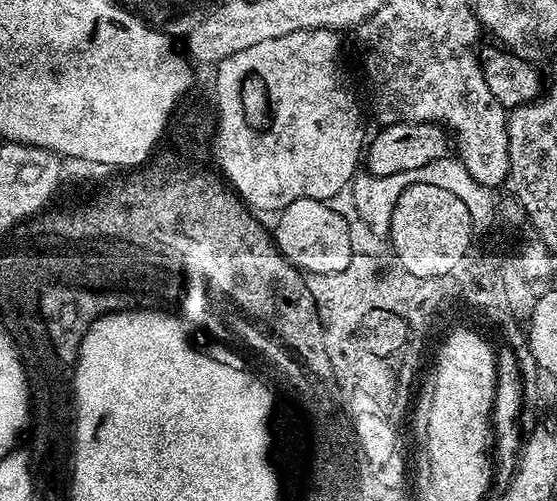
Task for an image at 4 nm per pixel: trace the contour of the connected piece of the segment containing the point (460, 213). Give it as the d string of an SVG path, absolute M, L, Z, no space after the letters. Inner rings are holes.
M414 183L398 197L394 205L393 217L390 219L390 227L387 238L392 239L392 251L400 262L399 270L414 277L440 278L448 274L448 268L452 267L460 258L461 251L464 251L464 244L468 239L468 221L470 210L466 207L461 198L444 188L435 185Z

